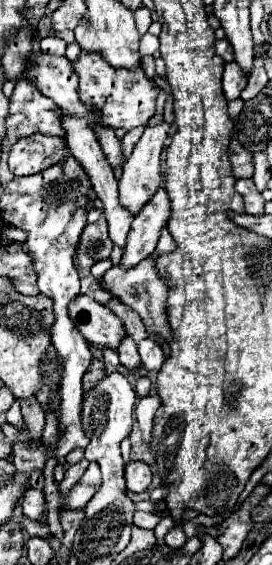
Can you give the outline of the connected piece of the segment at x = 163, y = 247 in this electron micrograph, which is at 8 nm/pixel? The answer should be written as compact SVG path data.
M164 228L164 230L162 230L162 236L160 236L160 242L158 242L156 252L158 252L158 254L166 254L166 252L172 252L174 248L176 248L176 244L174 244L174 240L172 240L172 236L170 236L168 228Z

